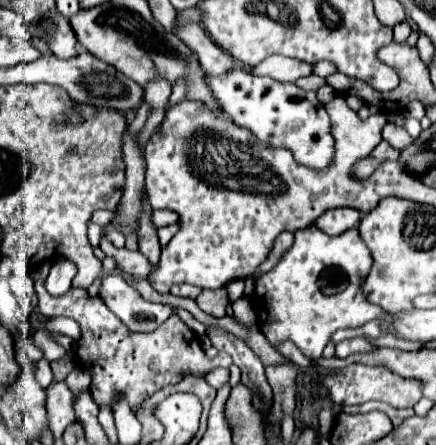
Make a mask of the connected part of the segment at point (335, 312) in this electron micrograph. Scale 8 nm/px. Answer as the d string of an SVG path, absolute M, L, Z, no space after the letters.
M305 227L301 231L295 231L295 243L285 253L281 263L277 263L271 271L263 273L255 283L255 309L259 315L259 327L267 341L271 345L277 345L279 341L293 341L305 357L317 361L329 343L329 337L337 329L355 329L363 323L379 319L383 315L383 309L373 305L365 299L361 293L361 283L365 275L371 269L371 253L367 245L363 243L359 229L353 227L341 235L327 235L321 229Z

